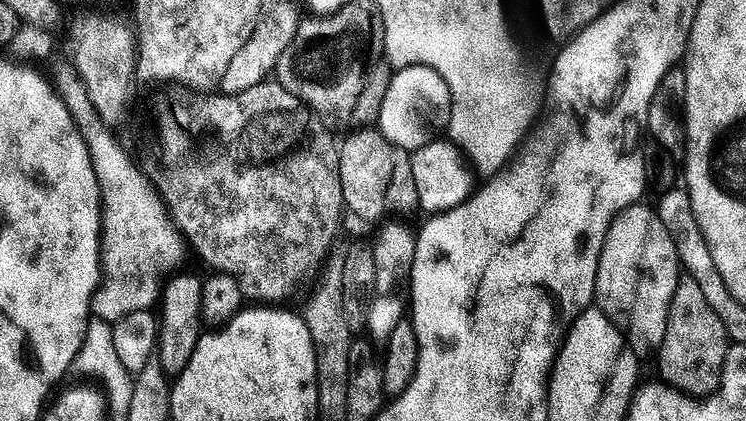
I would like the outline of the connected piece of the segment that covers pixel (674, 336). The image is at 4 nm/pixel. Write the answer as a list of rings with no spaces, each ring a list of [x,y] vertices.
[[[687,274],[681,275],[670,298],[666,314],[666,334],[662,334],[658,349],[659,379],[696,397],[714,392],[720,387],[720,368],[728,353],[729,343],[726,326],[722,326],[718,314],[714,314],[714,309],[702,295],[698,282],[694,282],[694,278]]]

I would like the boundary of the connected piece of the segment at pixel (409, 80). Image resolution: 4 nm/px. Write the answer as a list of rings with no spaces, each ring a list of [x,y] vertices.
[[[415,64],[399,67],[391,76],[382,98],[382,107],[376,126],[388,142],[411,152],[429,143],[443,131],[449,120],[451,96],[445,80],[432,67]]]

